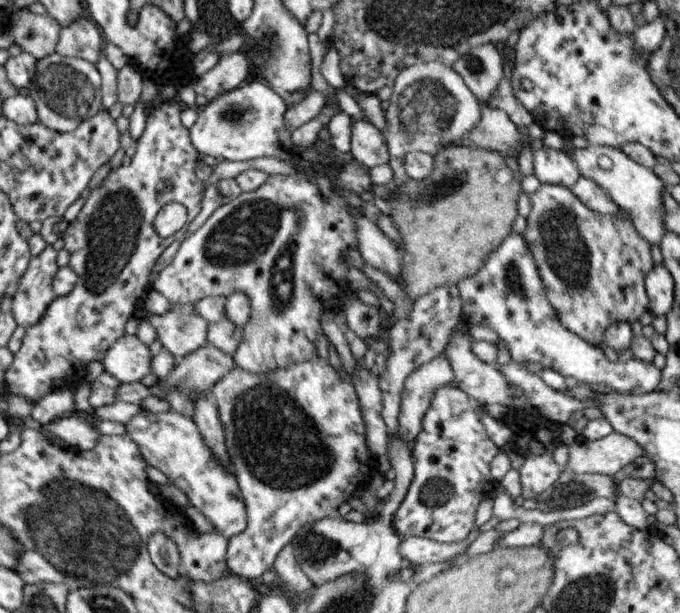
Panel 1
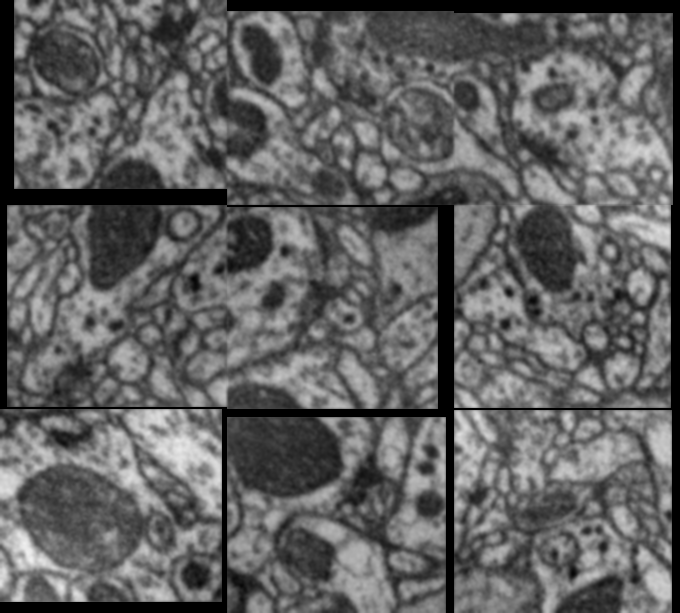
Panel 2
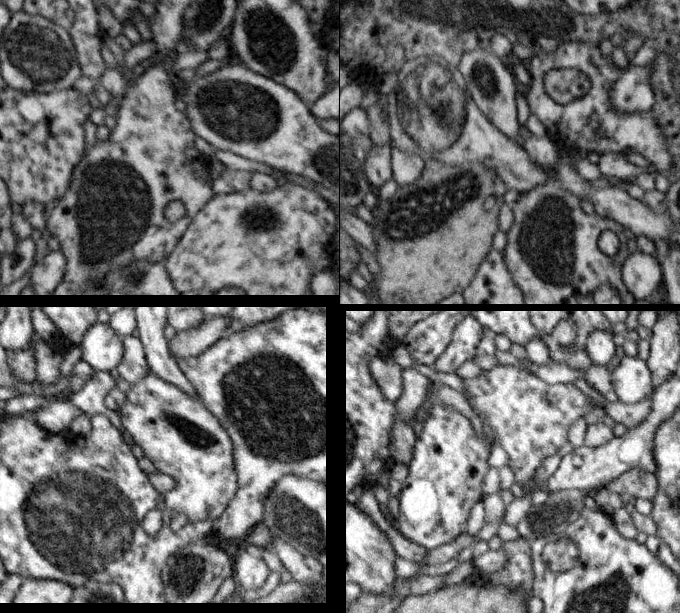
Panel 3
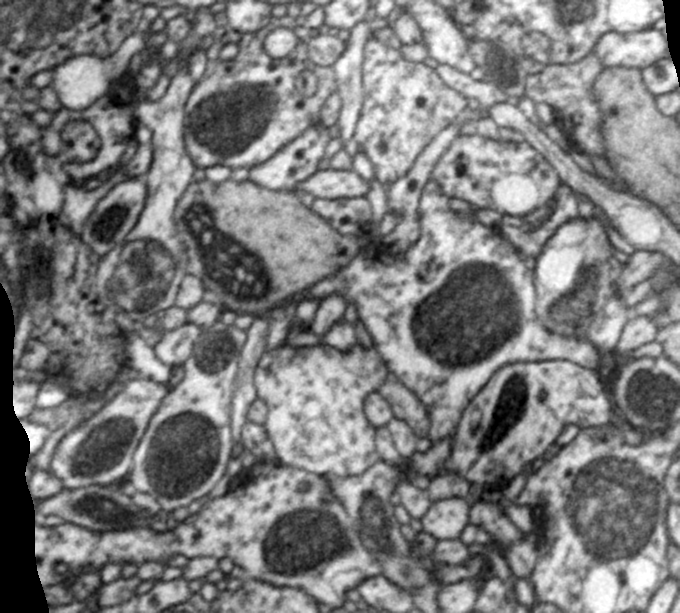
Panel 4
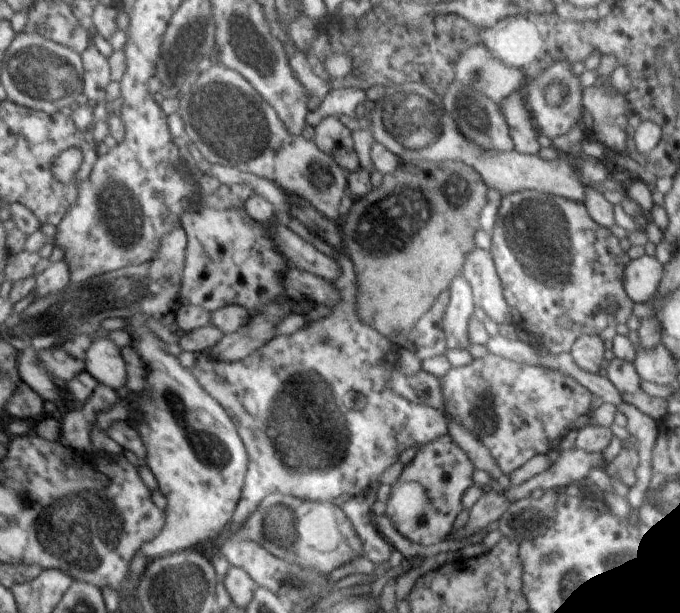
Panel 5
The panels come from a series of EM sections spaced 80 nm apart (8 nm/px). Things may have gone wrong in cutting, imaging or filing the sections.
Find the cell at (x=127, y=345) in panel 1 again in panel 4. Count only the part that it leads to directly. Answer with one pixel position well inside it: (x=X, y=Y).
(x=446, y=518)

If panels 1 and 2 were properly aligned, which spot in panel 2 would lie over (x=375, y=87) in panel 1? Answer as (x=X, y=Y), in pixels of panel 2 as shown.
(x=372, y=98)

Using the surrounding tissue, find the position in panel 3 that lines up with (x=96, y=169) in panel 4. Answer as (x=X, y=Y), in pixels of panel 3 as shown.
(x=536, y=93)

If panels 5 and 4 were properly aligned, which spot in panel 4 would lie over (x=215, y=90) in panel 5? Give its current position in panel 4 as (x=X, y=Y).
(x=157, y=476)

